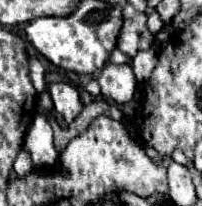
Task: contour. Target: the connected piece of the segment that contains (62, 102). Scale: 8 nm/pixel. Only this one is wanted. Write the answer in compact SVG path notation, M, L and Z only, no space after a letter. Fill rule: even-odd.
M29 55L29 75L33 77L33 85L39 93L47 91L51 95L55 111L61 113L68 124L76 119L83 109L76 87L67 83L45 83L45 79L43 79L45 69L39 63L39 59L33 55ZM37 67L41 67L41 73L37 71Z

